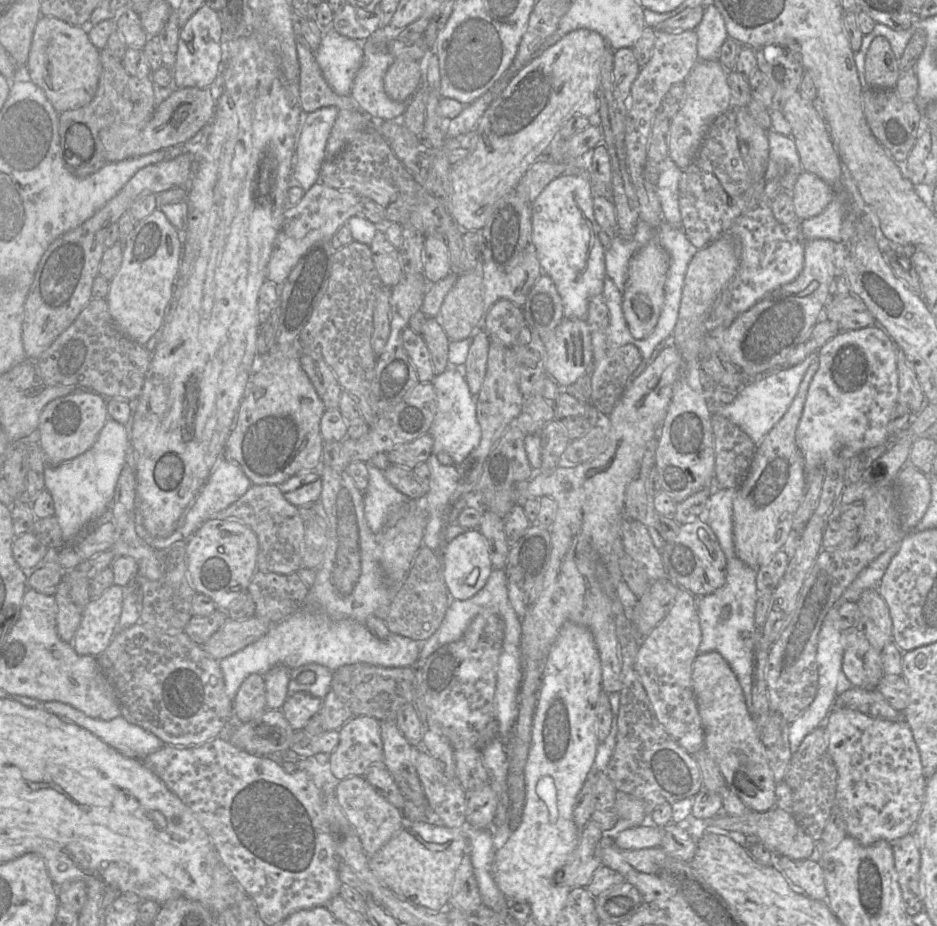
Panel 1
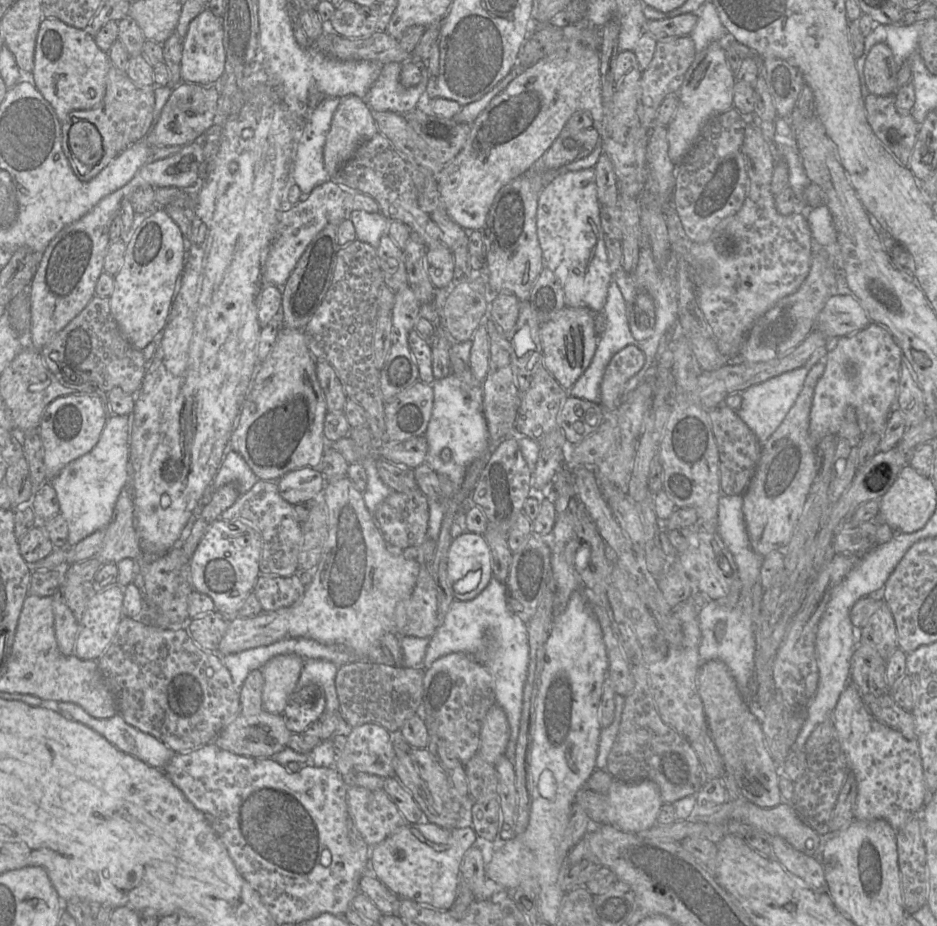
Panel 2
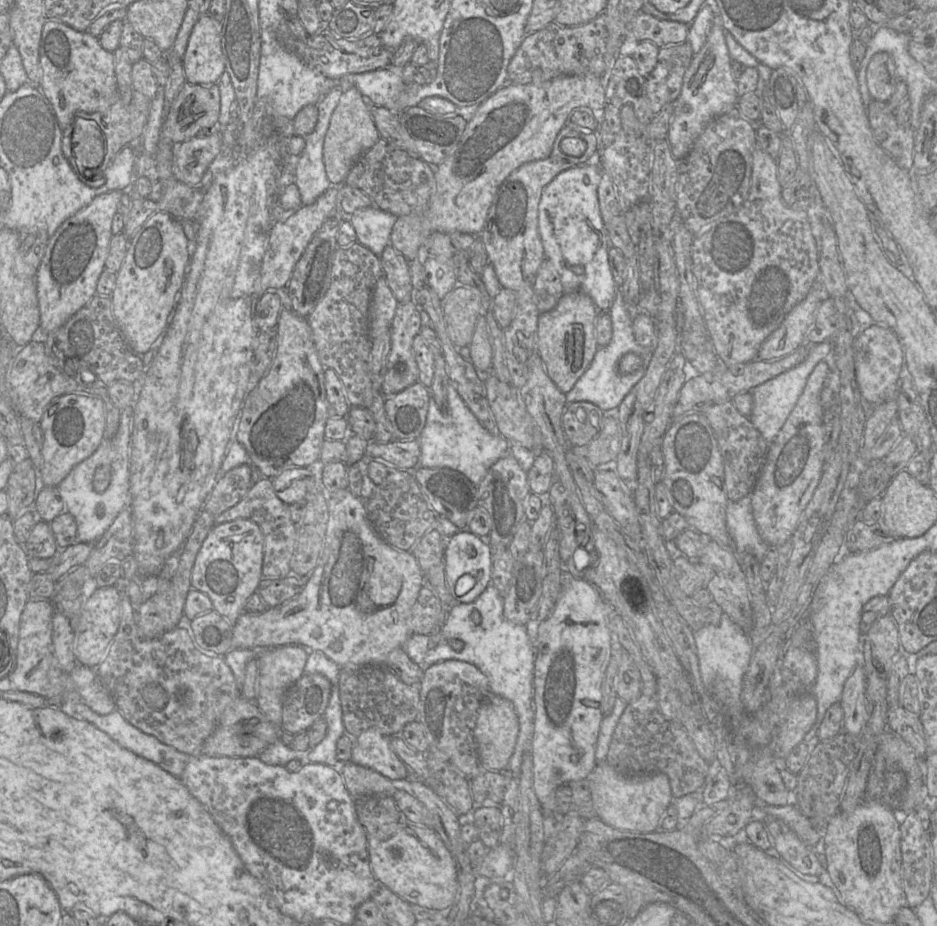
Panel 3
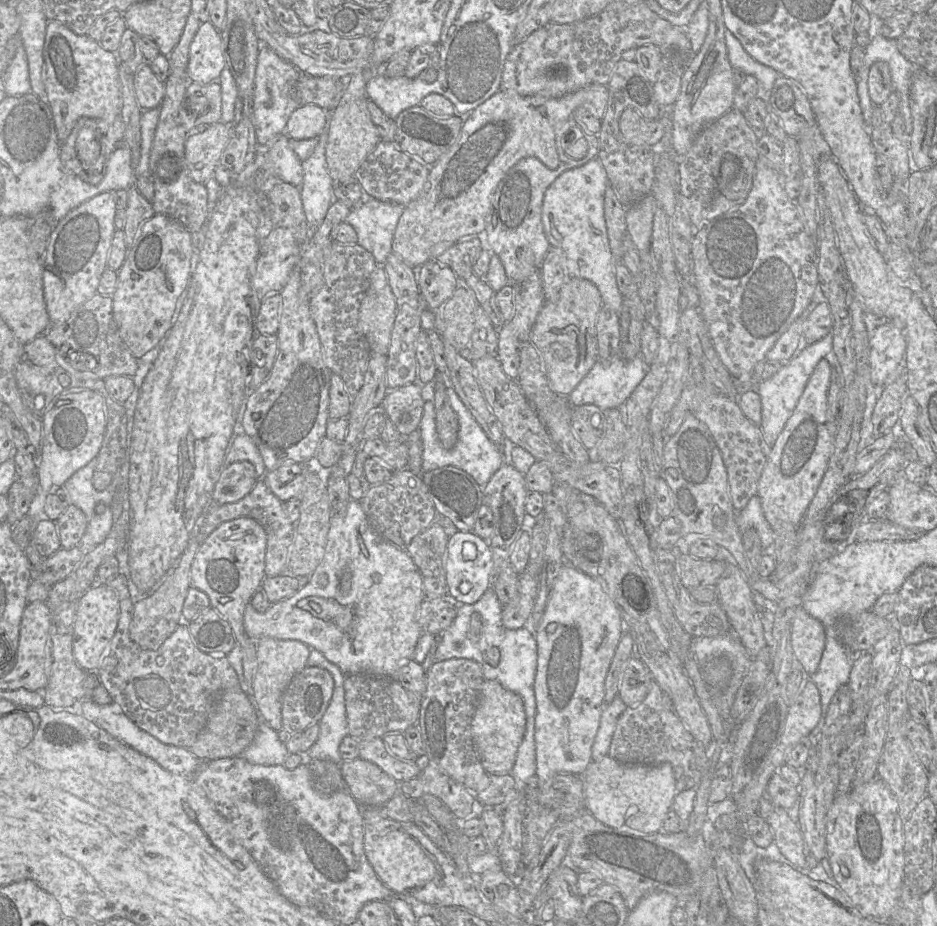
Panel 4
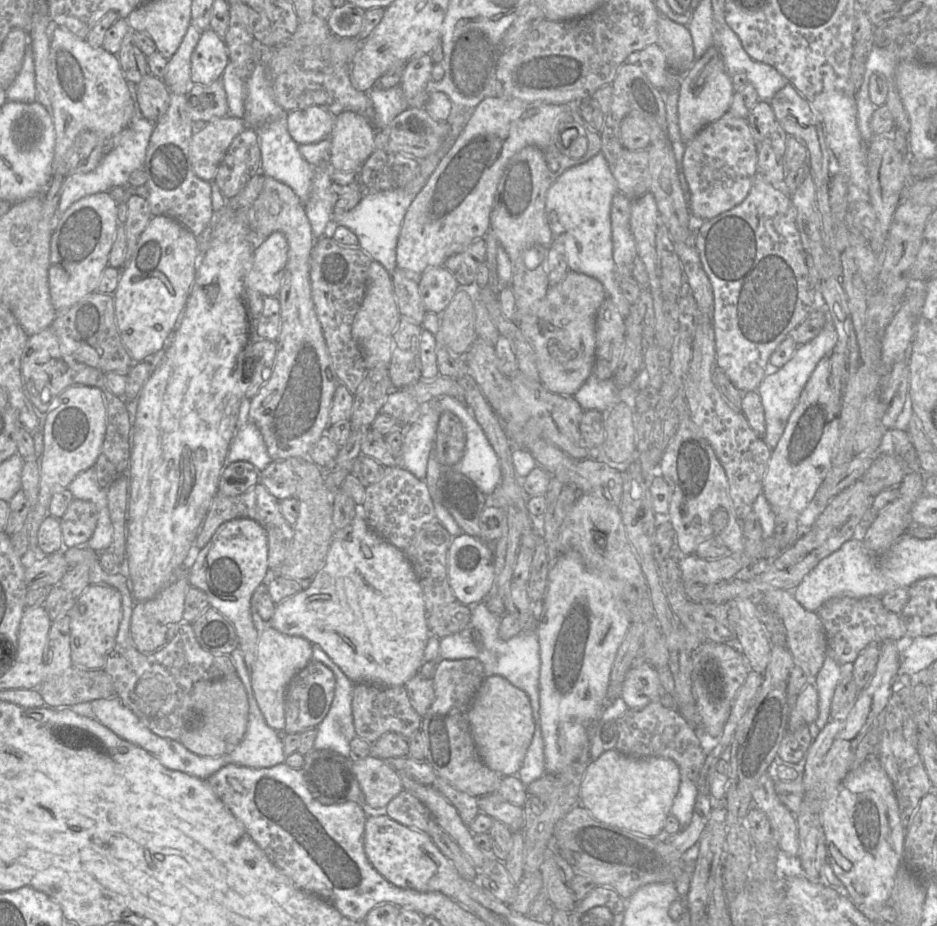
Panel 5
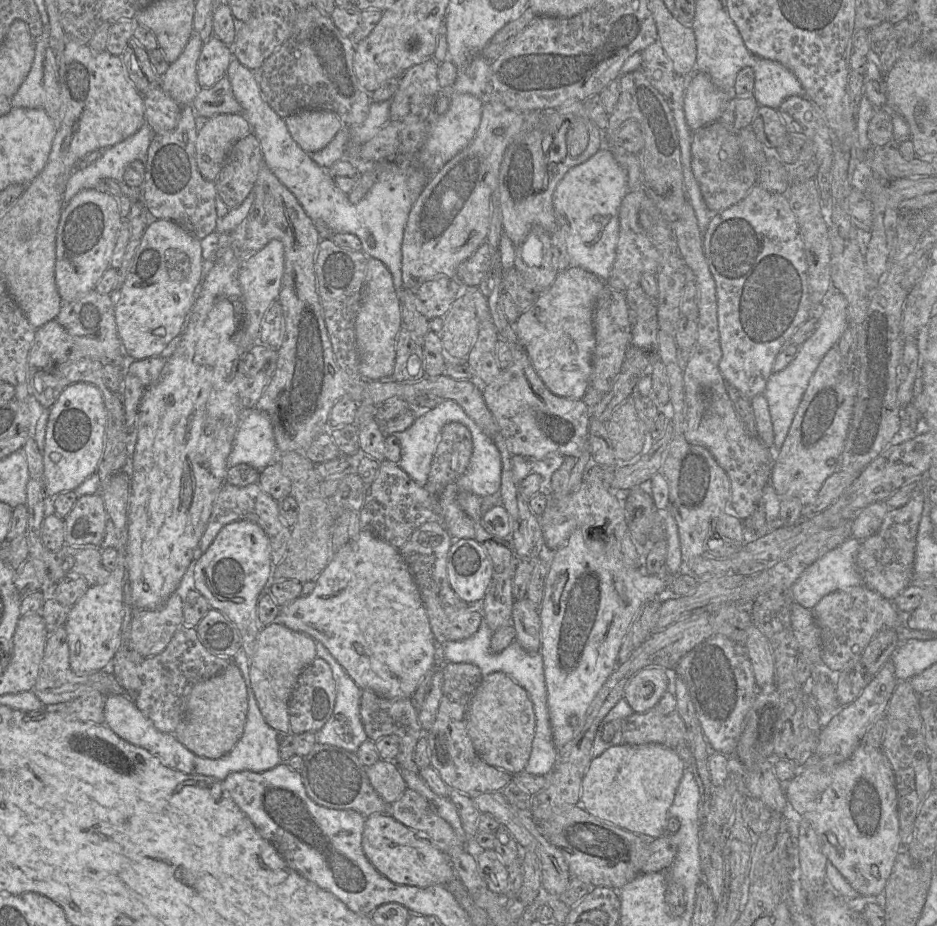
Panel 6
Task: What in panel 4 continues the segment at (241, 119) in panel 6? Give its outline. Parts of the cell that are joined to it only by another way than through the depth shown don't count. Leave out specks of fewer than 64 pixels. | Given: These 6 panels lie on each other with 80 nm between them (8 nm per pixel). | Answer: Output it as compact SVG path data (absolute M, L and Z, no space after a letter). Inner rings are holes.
M221 121L199 134L189 134L185 141L185 161L193 181L205 184L214 176L222 154L232 138L233 125Z

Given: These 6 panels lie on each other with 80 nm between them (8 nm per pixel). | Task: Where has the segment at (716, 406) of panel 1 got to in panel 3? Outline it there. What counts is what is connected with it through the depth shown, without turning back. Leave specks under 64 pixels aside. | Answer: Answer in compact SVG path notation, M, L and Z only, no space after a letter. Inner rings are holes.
M832 342L813 344L807 357L800 364L750 391L753 396L753 410L749 419L767 443L771 443L780 432L815 366L821 361L830 359L831 353Z

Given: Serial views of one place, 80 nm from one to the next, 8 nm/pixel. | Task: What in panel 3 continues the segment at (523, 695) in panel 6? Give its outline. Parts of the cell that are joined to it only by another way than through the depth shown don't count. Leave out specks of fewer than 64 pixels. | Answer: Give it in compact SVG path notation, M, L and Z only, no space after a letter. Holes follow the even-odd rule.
M489 692L479 707L474 728L481 767L490 771L507 771L509 761L515 750L518 734L519 720L513 703Z

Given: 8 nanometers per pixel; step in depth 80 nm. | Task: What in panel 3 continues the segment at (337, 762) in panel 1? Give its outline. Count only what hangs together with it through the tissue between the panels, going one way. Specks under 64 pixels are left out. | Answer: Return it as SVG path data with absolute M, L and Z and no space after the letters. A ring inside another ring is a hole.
M369 728L353 741L351 762L370 768L393 782L405 782L410 770L391 748L390 738Z

